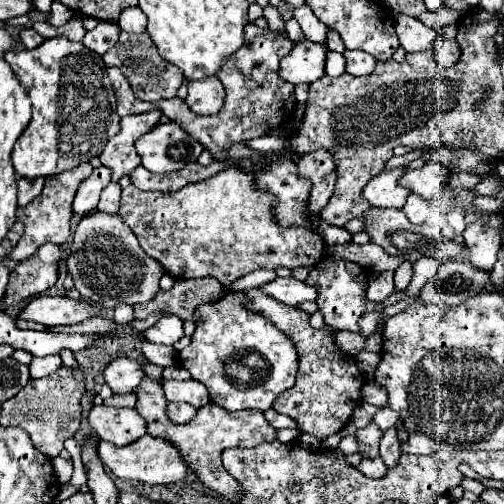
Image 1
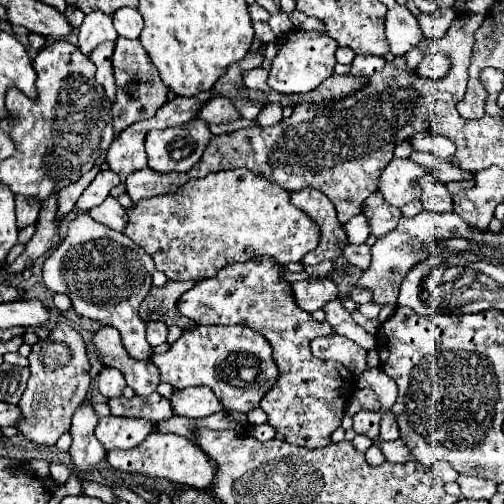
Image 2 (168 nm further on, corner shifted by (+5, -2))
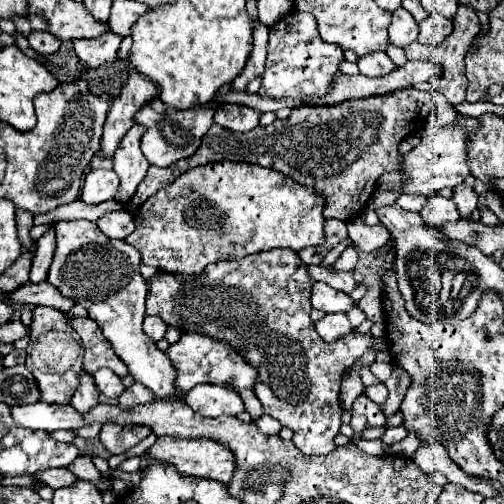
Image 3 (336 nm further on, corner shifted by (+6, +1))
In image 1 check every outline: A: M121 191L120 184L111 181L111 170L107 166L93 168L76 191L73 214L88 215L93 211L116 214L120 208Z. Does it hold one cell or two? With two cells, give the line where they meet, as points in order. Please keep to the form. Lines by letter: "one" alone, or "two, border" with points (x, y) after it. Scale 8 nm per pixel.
A: two, border (110, 180), (101, 190), (97, 201), (97, 210)

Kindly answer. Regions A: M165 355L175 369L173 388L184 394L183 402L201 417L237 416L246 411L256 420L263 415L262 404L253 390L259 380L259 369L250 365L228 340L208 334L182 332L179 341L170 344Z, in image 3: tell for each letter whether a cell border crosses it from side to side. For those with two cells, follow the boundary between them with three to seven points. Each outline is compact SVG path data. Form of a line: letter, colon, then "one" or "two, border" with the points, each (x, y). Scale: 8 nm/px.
A: two, border (184, 394), (195, 384), (218, 384), (234, 391), (243, 402), (245, 410)

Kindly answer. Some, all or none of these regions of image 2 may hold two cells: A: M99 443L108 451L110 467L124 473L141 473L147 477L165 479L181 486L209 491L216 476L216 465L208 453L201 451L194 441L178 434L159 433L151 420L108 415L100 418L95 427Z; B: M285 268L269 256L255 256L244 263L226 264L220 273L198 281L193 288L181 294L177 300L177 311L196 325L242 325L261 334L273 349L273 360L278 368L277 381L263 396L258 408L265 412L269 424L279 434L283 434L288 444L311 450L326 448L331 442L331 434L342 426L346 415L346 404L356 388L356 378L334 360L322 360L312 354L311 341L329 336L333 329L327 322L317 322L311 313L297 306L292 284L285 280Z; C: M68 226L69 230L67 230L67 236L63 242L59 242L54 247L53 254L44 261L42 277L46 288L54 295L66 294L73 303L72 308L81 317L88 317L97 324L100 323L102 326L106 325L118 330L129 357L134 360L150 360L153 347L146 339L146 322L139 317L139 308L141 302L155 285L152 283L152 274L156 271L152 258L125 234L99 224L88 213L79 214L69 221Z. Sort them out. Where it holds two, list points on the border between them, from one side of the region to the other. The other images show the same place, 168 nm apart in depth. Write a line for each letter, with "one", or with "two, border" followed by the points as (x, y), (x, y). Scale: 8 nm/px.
A: two, border (155, 430), (151, 431), (134, 447), (129, 449), (115, 448), (108, 451)
B: one
C: one

